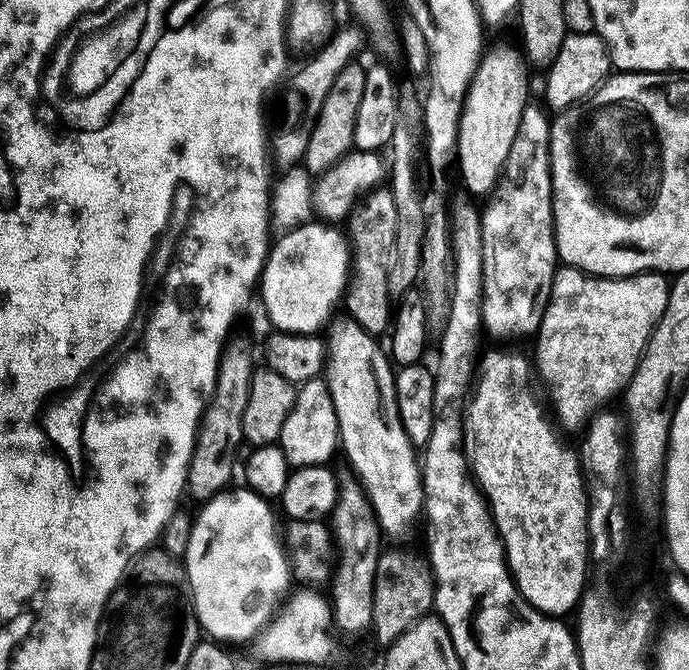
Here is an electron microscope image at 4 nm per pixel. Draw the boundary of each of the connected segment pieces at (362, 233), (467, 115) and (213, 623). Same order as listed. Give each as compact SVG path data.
M369 191L362 200L364 208L357 207L347 221L350 271L346 281L346 295L342 300L343 307L348 307L345 308L347 313L358 322L358 326L365 328L374 337L379 337L380 332L387 333L394 319L394 304L388 294L388 279L392 260L395 258L396 212L391 191L380 191Z
M492 48L489 52L487 49L487 51L481 55L480 64L477 65L476 72L473 73L472 80L468 83L468 91L464 93L464 108L460 112L460 130L456 134L455 151L458 153L458 162L460 158L460 176L464 179L464 182L462 182L463 187L472 194L477 194L477 192L484 192L483 194L488 194L496 187L496 179L500 176L502 166L506 162L506 154L510 154L510 146L518 134L518 122L522 118L522 110L524 109L524 105L529 103L530 100L530 96L528 96L529 69L526 67L525 57L521 55L517 49L516 52L512 48Z
M240 486L237 492L232 491L218 493L201 507L204 509L200 513L195 513L188 549L182 557L184 568L188 571L188 588L192 592L196 617L200 620L201 629L207 635L209 632L212 635L209 637L216 642L255 637L281 603L290 581L290 565L278 539L278 524L276 528L276 520L268 509L269 501L244 486Z

